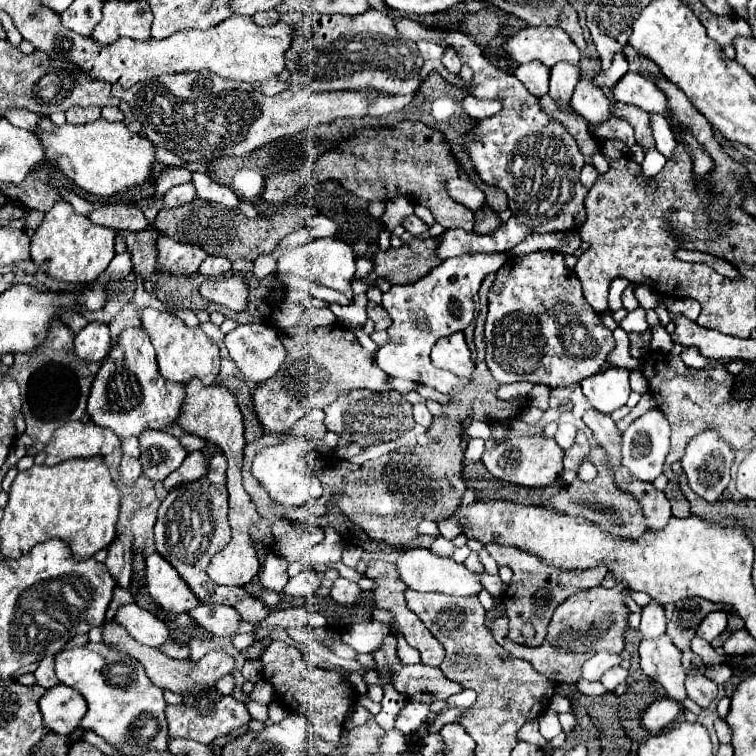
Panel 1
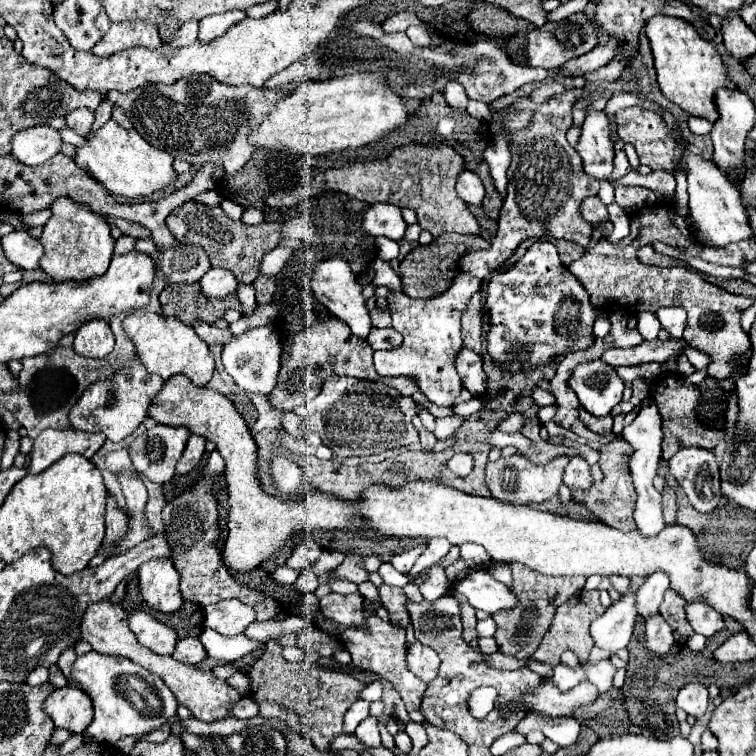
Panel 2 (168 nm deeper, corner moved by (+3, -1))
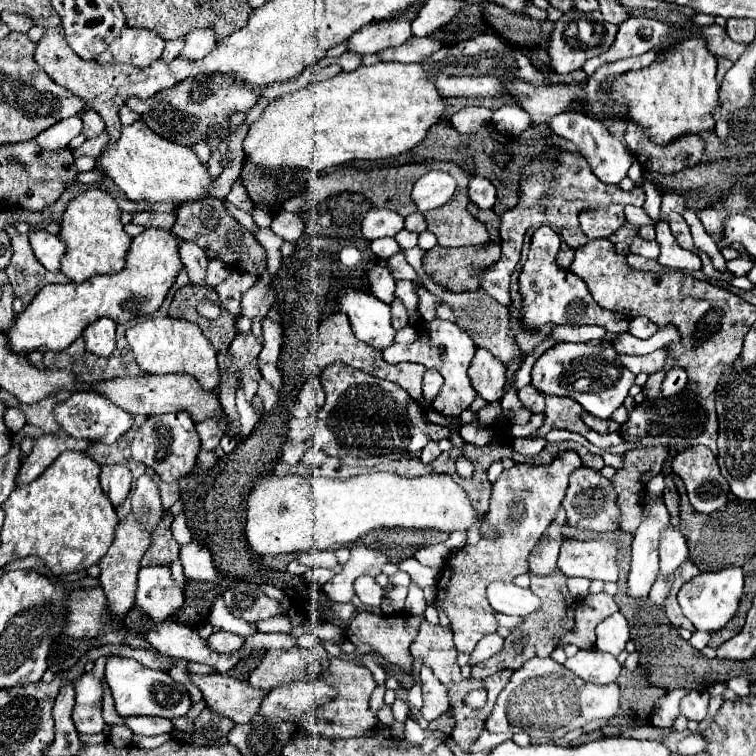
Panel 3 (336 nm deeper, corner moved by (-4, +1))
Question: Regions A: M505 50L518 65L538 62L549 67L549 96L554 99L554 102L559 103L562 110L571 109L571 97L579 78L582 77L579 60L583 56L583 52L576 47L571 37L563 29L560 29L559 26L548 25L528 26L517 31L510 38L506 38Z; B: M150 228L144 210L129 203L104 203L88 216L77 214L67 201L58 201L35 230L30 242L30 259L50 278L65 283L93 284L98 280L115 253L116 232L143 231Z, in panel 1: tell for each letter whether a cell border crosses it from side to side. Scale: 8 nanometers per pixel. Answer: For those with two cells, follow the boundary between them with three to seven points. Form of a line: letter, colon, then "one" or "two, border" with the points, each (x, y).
A: two, border (578, 63), (559, 61), (550, 68)
B: two, border (88, 216), (92, 222), (108, 226), (116, 231)

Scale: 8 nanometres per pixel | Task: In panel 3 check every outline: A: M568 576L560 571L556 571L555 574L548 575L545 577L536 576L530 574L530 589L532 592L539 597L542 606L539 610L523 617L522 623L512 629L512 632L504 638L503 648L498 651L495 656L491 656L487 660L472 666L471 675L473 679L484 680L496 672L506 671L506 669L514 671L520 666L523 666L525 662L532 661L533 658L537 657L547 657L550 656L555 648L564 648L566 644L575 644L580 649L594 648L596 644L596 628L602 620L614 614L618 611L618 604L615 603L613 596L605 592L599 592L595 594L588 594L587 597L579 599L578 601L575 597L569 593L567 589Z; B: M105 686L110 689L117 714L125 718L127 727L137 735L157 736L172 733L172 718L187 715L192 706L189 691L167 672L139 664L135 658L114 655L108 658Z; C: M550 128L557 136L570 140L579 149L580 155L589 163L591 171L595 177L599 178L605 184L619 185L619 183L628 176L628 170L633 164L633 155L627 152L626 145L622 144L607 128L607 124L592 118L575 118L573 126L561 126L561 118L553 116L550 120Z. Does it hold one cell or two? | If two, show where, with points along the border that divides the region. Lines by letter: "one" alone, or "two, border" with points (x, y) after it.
A: two, border (576, 600), (573, 612), (573, 626), (558, 641), (558, 646)
B: two, border (125, 718), (129, 716), (159, 716), (167, 717), (170, 720)
C: one

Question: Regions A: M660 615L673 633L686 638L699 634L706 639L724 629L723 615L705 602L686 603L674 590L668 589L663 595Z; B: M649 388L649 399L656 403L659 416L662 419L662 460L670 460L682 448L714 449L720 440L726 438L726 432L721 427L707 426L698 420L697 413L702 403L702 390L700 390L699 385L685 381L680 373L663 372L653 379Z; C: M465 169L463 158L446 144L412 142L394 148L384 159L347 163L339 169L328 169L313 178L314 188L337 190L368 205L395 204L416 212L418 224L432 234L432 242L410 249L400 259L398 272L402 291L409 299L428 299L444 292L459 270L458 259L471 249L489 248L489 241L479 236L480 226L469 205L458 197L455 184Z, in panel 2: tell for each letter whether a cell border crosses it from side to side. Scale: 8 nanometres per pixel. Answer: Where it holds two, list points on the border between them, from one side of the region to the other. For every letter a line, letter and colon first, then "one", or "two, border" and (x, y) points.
A: two, border (687, 603), (685, 605), (685, 617), (694, 632)
B: one
C: two, border (478, 235), (444, 231), (433, 239)

